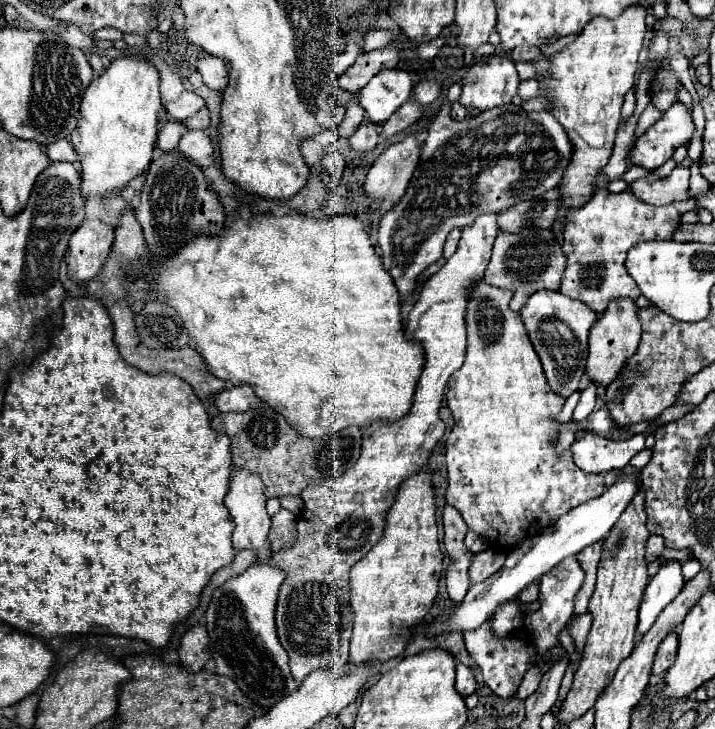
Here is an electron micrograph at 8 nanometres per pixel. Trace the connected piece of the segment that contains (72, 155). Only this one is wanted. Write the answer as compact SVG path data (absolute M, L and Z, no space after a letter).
M57 140L47 146L47 158L51 162L75 162L77 152L73 152L73 146L67 140Z

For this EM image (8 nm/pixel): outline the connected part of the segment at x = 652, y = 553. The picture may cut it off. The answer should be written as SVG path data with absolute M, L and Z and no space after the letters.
M651 536L649 540L647 540L647 562L655 562L659 556L661 556L661 552L663 552L663 538L661 536Z

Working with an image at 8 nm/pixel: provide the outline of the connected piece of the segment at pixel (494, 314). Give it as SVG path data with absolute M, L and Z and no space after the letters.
M483 278L477 280L477 284L471 286L471 294L469 294L469 306L467 306L467 314L465 314L465 326L467 326L467 350L465 350L465 362L463 366L451 374L449 378L449 384L447 384L447 406L455 418L455 426L447 438L447 448L445 448L445 458L447 458L447 470L449 470L449 488L447 488L447 504L449 506L455 506L459 510L459 514L463 516L465 524L469 526L469 530L475 530L479 532L481 536L485 536L489 540L489 544L493 548L499 548L499 544L519 544L523 538L531 536L535 530L541 530L549 524L553 524L553 520L557 520L559 516L563 516L565 512L577 508L579 504L583 504L585 500L591 500L595 496L601 496L601 492L605 490L605 480L601 474L587 474L587 472L581 472L575 464L573 464L573 458L569 456L569 450L565 450L561 454L561 458L555 456L555 446L557 442L553 442L551 438L559 438L559 428L561 426L567 426L567 424L561 424L557 420L553 420L559 412L561 412L561 406L565 404L565 400L561 400L561 396L553 394L549 384L545 384L545 374L543 374L543 368L541 368L541 362L539 362L539 356L537 352L533 350L533 344L527 336L527 330L525 330L525 324L521 320L521 314L511 310L509 308L509 302L513 298L513 290L503 290L503 288L497 288L497 286L491 286L487 284Z

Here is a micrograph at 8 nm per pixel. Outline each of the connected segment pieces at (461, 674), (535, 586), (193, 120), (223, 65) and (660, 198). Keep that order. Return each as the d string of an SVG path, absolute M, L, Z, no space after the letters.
M457 662L455 664L455 670L457 670L457 676L455 676L455 690L461 694L461 696L469 696L469 694L473 694L475 692L475 678L473 678L473 672L465 666L465 664L461 664L461 662Z
M533 582L529 586L525 586L519 594L517 594L517 602L521 604L531 604L539 598L539 582Z
M203 108L201 112L197 112L197 114L191 116L189 120L185 120L183 124L185 124L185 128L189 128L189 130L207 130L207 128L209 128L209 112L207 112L207 108Z
M205 56L199 58L197 62L197 70L203 76L203 82L211 88L211 90L223 90L229 82L229 66L223 58L217 56Z
M677 166L667 178L655 178L651 182L647 178L639 178L631 184L631 190L639 200L653 206L689 200L689 168Z

